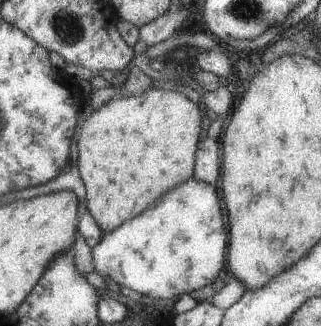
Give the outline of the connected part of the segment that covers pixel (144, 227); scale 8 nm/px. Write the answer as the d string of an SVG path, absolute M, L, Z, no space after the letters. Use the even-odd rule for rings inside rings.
M189 179L166 193L154 206L131 221L106 233L102 240L91 249L95 270L117 284L140 293L146 301L150 299L172 299L187 295L217 281L217 276L227 259L227 231L223 219L223 207L219 193L213 185L197 179Z

